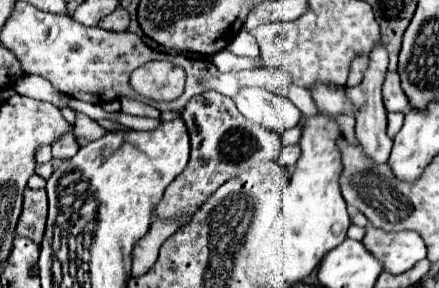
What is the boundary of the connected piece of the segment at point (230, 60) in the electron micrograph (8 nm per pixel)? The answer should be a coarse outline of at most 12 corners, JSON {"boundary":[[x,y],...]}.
{"boundary":[[227,49],[211,55],[219,71],[259,69],[261,59],[237,57]]}

